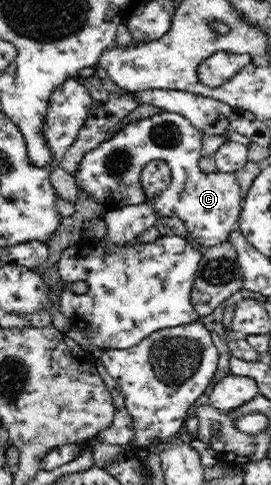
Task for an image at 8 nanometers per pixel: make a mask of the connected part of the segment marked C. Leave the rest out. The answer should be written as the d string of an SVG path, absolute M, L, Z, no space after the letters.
M165 110L162 113L147 118L129 122L110 138L103 141L96 149L85 154L80 162L74 179L78 187L87 194L93 196L106 212L117 210L127 205L149 204L147 191L142 186L142 172L151 161L163 161L168 164L172 171L170 186L161 192L156 200L157 213L159 216L178 216L185 223L192 239L199 241L203 246L215 246L228 240L231 230L238 227L240 210L244 201L239 191L239 183L234 173L211 172L206 174L199 168L199 159L202 157L202 136L198 128L195 128L187 118L174 111Z

